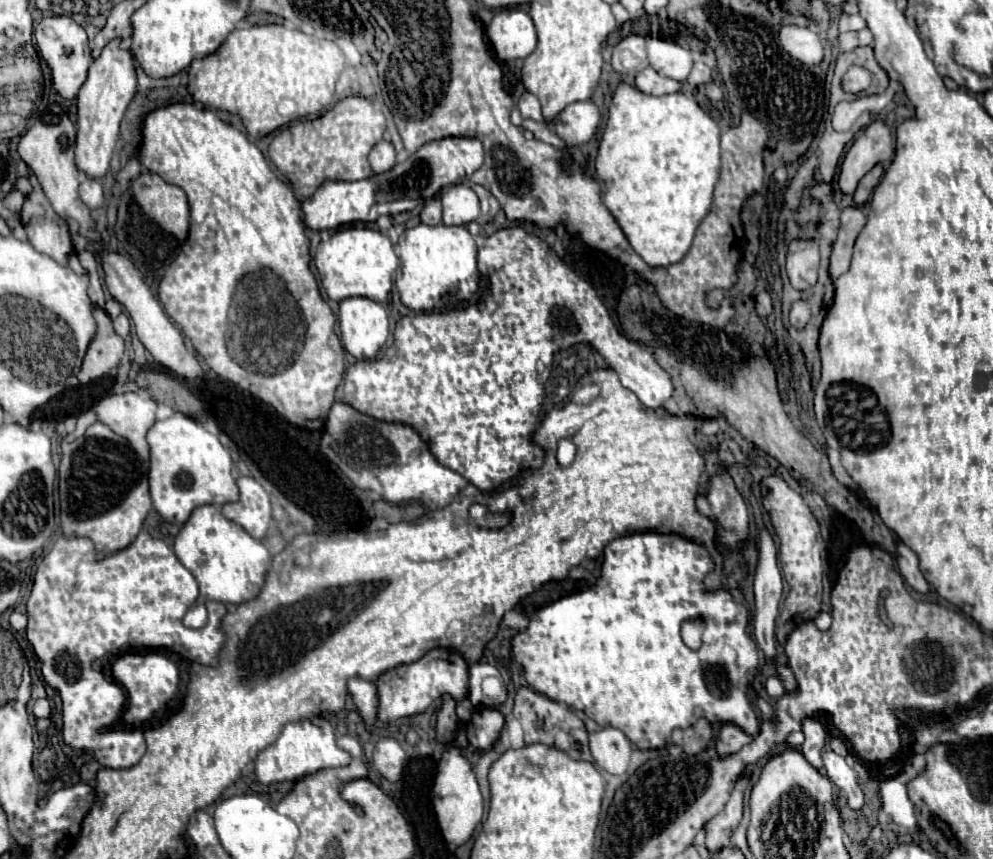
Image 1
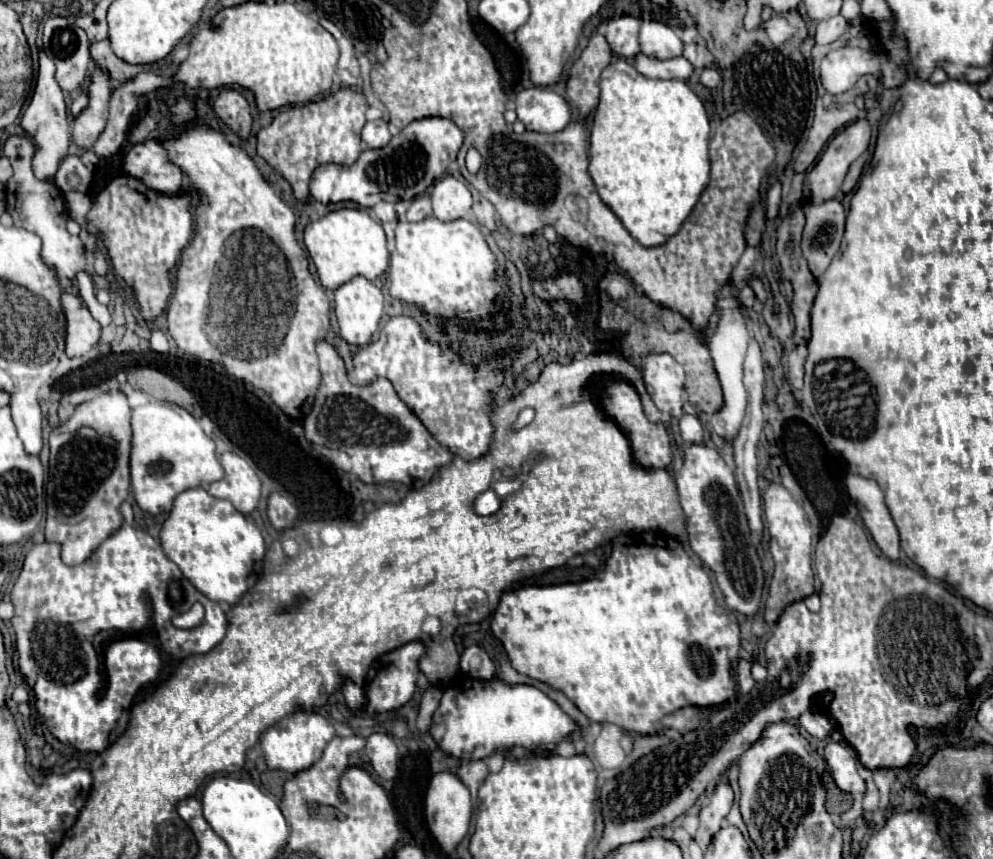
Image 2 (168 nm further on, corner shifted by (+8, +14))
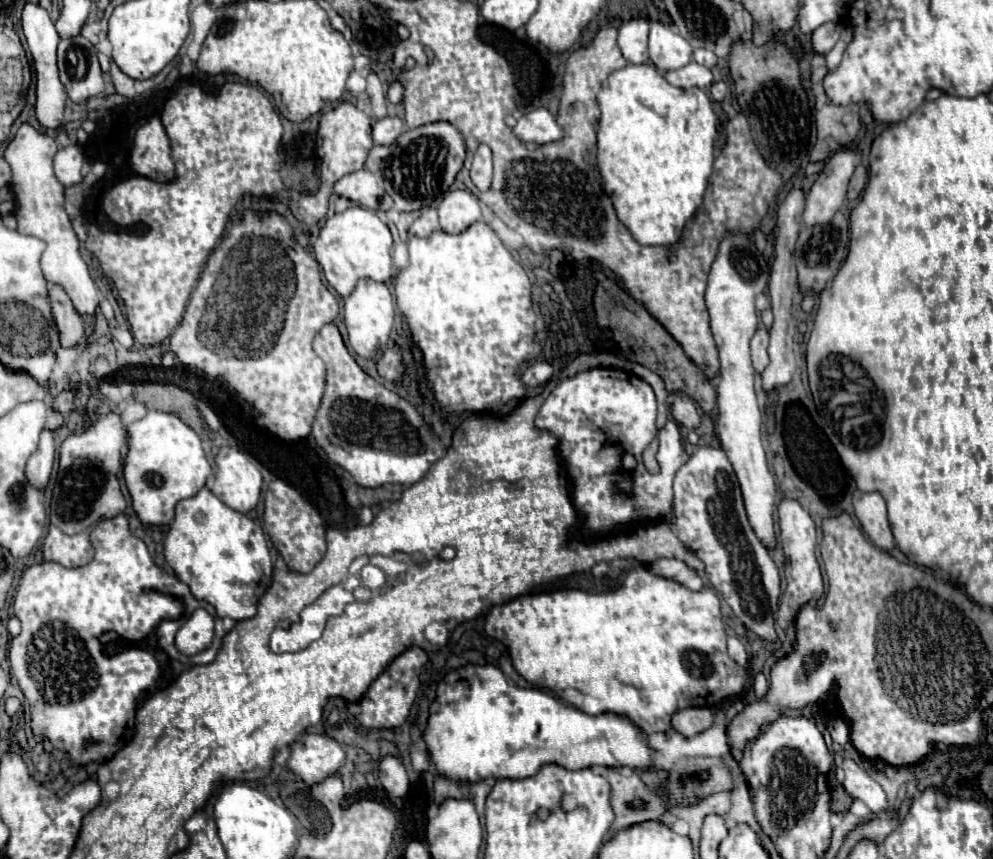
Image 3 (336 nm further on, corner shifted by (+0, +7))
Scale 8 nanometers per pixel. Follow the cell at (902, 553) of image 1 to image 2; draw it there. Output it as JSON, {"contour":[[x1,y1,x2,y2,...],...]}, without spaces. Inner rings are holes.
{"contour":[[847,475,845,485,851,499,855,499,857,509,863,515,863,523,875,539,877,547,891,561,899,561,901,537,883,503,883,491,879,485,871,479,863,479,861,475]]}

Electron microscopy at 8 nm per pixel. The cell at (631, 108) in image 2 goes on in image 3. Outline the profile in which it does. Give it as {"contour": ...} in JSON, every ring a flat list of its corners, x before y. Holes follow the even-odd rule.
{"contour":[[627,64,625,68,611,72,603,82,597,94,597,104,601,110,597,130,597,166,619,220,629,228,639,244,675,244,685,222,701,204,713,168,717,118,709,96,701,88,681,90,671,86,653,64]]}

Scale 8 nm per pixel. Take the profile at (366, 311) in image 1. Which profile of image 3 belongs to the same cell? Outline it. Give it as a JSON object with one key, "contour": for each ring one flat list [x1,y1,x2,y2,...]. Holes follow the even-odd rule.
{"contour":[[363,278,355,286,353,294,345,298,345,326,347,326,347,334,351,336,351,348,363,358,373,358,377,350,387,344,393,328,393,318,395,318,393,296,389,288,381,282]]}

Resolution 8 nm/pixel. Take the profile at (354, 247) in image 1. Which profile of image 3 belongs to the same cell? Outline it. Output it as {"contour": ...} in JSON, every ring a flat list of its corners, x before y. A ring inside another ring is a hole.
{"contour":[[351,206,343,212,329,216,319,232,317,242,313,244,315,258,321,264,327,282,343,298,353,292,359,278,371,278,375,282,389,282,393,278,391,248,393,238,387,224,381,222,373,210,361,206]]}

